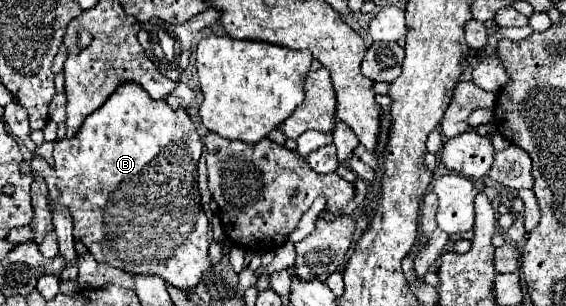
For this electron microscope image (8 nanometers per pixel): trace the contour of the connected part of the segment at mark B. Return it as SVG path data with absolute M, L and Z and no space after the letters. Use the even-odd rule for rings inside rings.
M128 84L120 86L116 90L116 94L112 94L108 98L106 104L102 104L98 110L94 110L80 126L80 130L76 132L76 136L72 138L62 138L56 142L54 146L54 170L56 170L56 188L60 192L58 196L58 204L66 206L70 210L70 216L74 220L74 238L82 240L88 248L88 252L96 258L96 262L106 262L114 268L126 270L130 274L158 274L162 276L168 284L172 284L174 288L180 290L194 290L196 284L200 282L200 276L212 268L210 260L208 260L208 218L202 210L200 204L200 194L198 194L198 186L196 186L196 166L202 154L202 144L200 138L194 130L194 124L190 120L190 116L186 114L186 110L172 110L166 102L154 102L146 90L142 90L138 84Z

